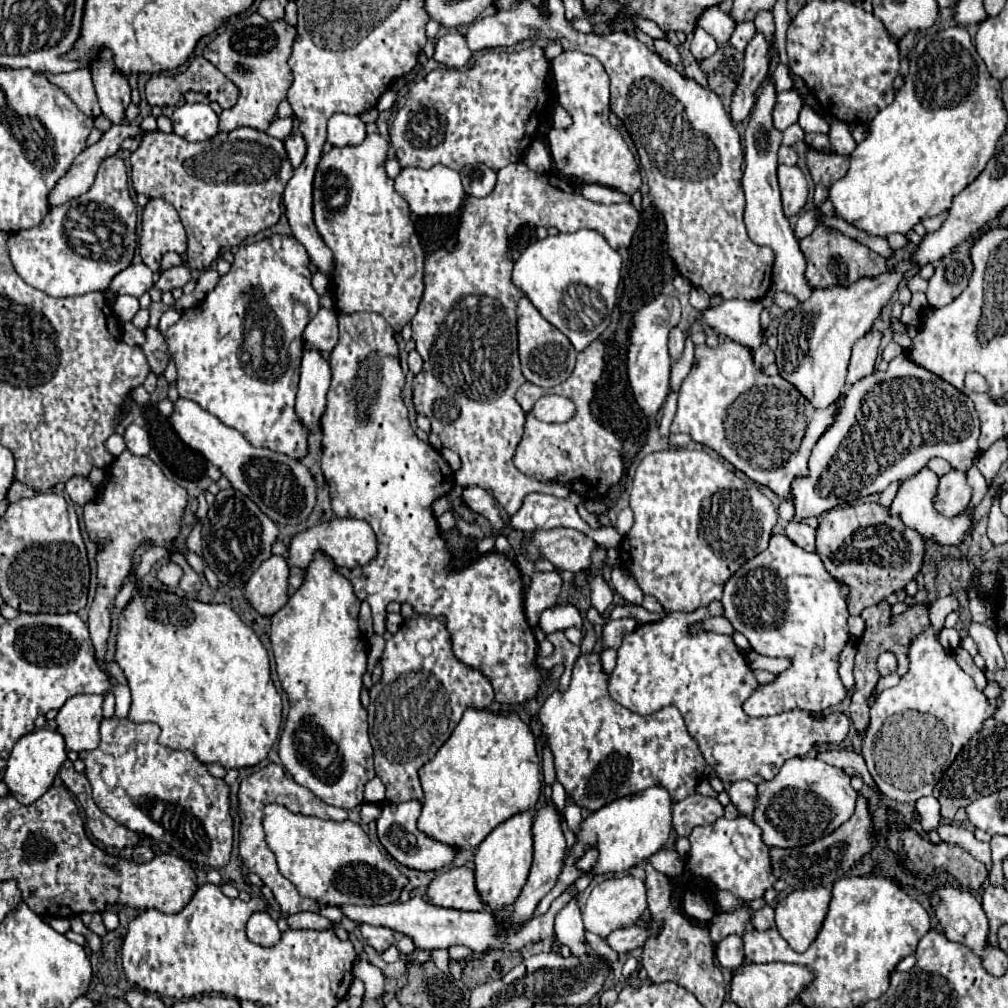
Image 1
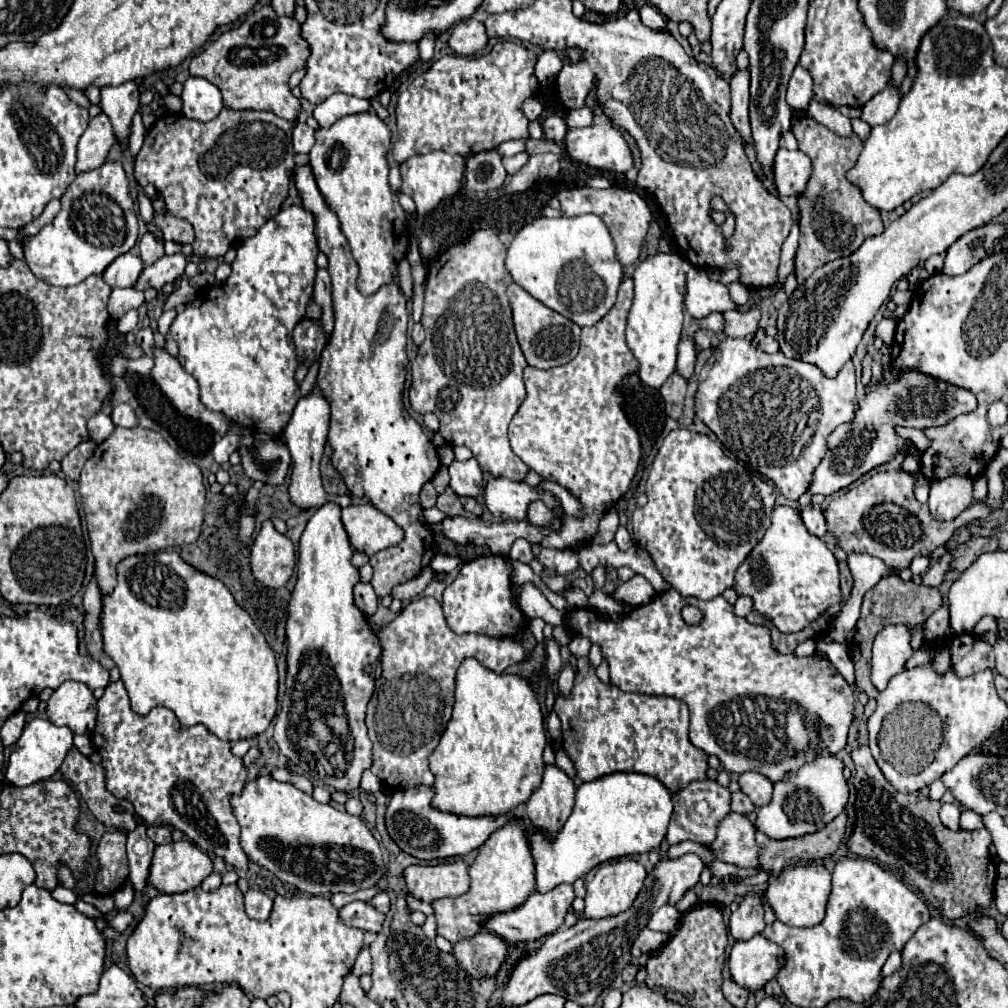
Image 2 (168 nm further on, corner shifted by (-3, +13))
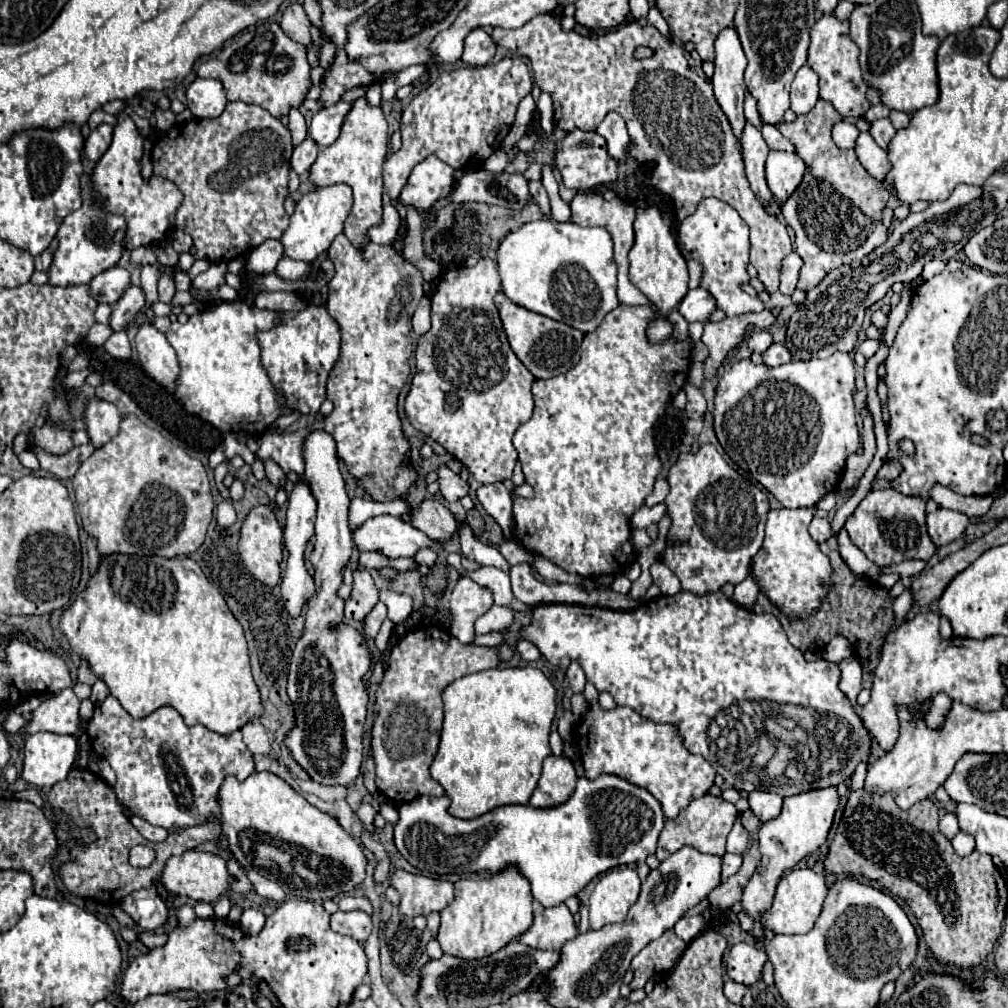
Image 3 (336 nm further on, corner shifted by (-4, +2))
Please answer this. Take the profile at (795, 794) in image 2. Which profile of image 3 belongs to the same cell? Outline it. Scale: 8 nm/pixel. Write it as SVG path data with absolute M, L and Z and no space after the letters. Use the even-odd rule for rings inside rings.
M837 787L811 789L811 791L799 793L799 795L785 797L781 813L775 819L761 825L761 829L759 829L759 849L761 849L763 857L761 857L757 875L747 883L747 887L743 891L743 897L741 897L743 913L753 919L753 929L749 931L749 935L755 941L759 941L765 933L761 915L771 907L781 875L787 869L791 869L797 861L801 861L805 855L817 851L827 841L827 835L829 835L829 829L833 825L837 809L839 809Z

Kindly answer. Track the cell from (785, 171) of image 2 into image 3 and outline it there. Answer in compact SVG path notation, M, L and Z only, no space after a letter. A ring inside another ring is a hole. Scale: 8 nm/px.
M769 151L767 163L765 163L765 175L767 185L771 193L785 203L789 195L799 187L803 181L807 165L797 153L785 153L785 151Z

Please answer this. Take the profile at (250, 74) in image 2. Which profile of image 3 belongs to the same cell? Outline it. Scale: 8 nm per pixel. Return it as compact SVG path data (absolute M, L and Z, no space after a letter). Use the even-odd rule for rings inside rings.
M263 21L255 27L245 29L215 57L201 63L197 77L221 81L227 93L227 101L259 105L273 117L281 119L283 115L289 115L291 109L297 109L303 103L305 93L311 87L309 73L311 69L307 63L307 49L301 43L289 39L281 31L279 23Z

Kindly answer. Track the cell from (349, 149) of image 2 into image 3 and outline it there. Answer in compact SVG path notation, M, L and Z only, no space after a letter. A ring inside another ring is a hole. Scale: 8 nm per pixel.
M357 99L349 115L345 117L339 139L333 145L321 147L317 161L309 169L309 181L315 187L329 187L337 183L345 183L353 189L353 209L345 221L343 233L357 247L363 249L369 239L367 231L381 223L383 219L383 163L387 155L387 121L383 117L381 107L369 107L365 99Z

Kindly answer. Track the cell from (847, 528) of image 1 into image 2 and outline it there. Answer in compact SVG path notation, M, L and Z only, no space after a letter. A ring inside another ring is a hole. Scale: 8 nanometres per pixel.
M880 472L870 476L860 486L848 490L846 494L834 498L824 512L828 530L840 540L844 552L862 552L884 560L890 568L908 568L912 558L924 554L928 556L936 546L946 544L954 528L964 526L970 520L984 520L992 514L982 502L966 508L952 522L938 522L930 516L928 506L920 504L914 496L916 478L908 472Z

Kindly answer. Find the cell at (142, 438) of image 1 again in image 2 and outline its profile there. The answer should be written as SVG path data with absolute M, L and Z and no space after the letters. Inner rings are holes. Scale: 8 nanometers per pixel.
M118 404L118 406L114 406L114 408L112 408L110 418L112 418L112 422L114 422L116 426L132 428L132 426L136 426L136 424L138 424L136 414L134 414L134 410L132 410L128 404Z

